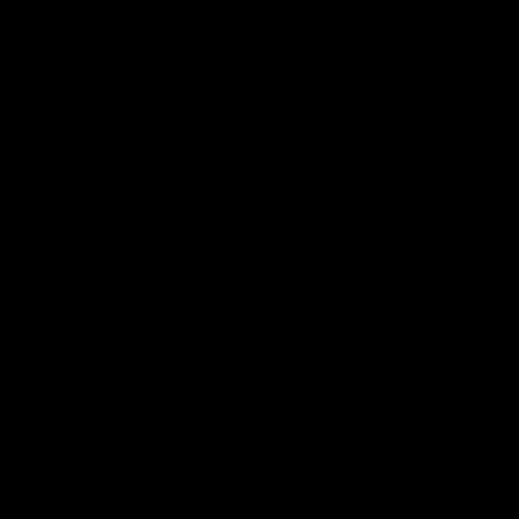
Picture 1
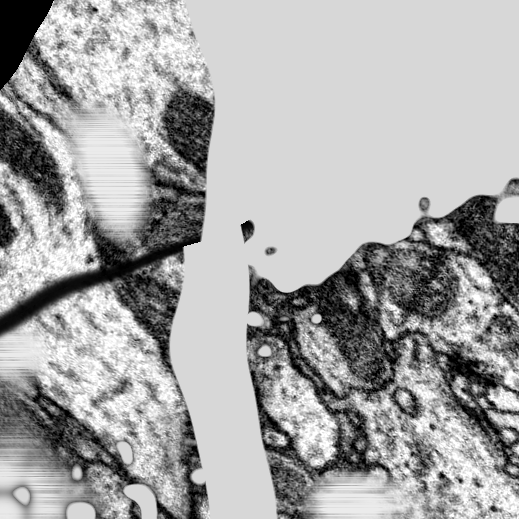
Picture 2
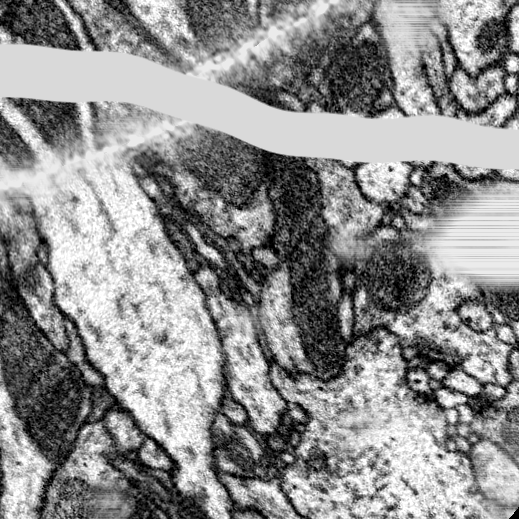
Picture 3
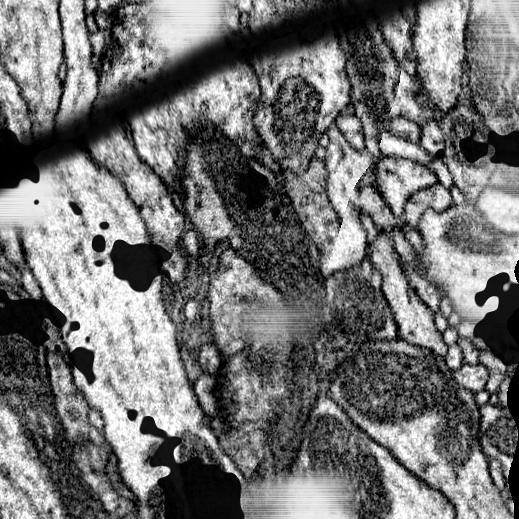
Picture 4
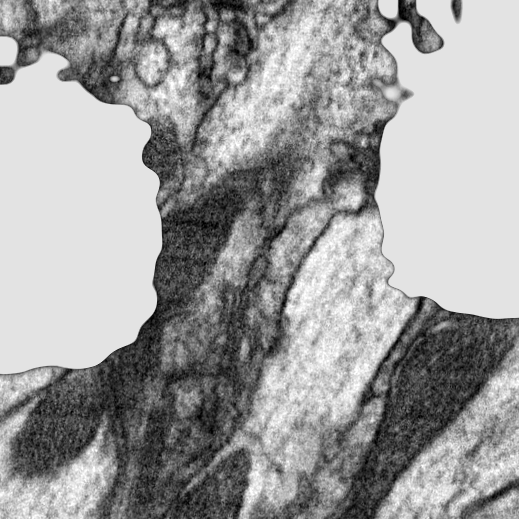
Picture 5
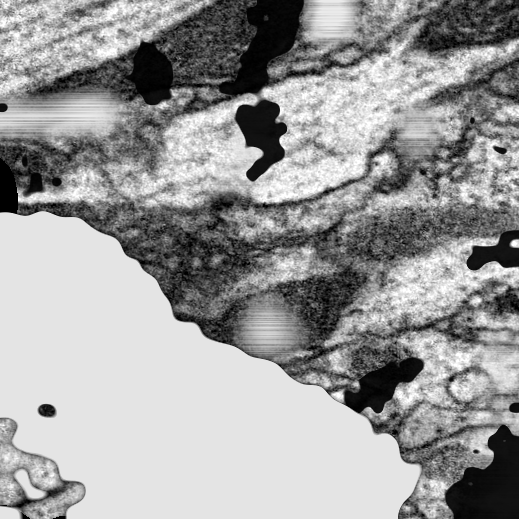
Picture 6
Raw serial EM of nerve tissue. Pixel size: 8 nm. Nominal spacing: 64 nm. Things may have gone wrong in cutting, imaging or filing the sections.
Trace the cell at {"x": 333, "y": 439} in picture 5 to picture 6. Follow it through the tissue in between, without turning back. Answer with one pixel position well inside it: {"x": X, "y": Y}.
{"x": 150, "y": 132}

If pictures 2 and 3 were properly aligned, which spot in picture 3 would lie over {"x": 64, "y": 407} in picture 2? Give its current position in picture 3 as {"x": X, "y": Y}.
{"x": 98, "y": 368}

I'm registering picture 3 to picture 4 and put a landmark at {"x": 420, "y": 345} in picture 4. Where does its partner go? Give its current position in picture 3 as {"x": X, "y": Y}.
{"x": 374, "y": 4}

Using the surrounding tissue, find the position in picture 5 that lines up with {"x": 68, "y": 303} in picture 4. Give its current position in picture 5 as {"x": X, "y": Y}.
{"x": 373, "y": 344}

